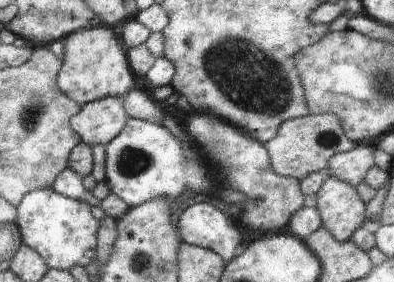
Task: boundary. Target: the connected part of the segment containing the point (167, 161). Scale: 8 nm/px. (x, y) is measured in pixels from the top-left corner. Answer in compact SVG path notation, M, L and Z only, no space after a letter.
M129 117L124 131L106 144L104 165L106 187L130 208L157 200L158 197L164 197L174 205L187 190L195 199L200 193L208 195L214 191L214 173L192 143L180 143L166 131L164 125L139 117Z

